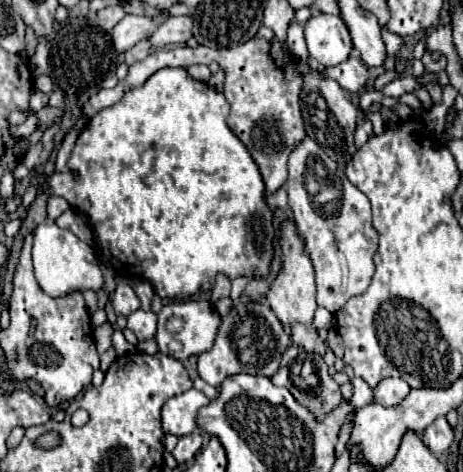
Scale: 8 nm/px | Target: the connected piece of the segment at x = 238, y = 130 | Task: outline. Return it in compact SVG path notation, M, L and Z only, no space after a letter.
M253 37L247 43L229 49L209 49L209 47L175 47L153 51L145 61L139 61L129 67L129 75L119 81L113 89L101 89L97 95L89 99L83 107L87 117L95 117L99 111L119 103L119 99L135 87L141 87L155 71L165 67L191 67L191 65L209 65L219 63L225 73L225 97L231 103L231 113L227 117L227 125L231 131L245 143L251 157L259 165L263 175L267 195L275 193L287 181L287 159L291 155L291 147L305 139L303 117L299 107L299 95L303 89L303 73L297 71L297 61L289 51L287 43L281 43L277 37L263 39Z

